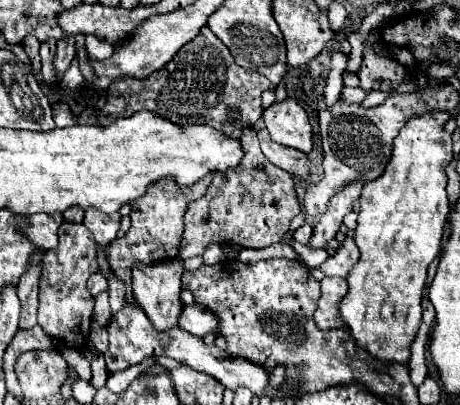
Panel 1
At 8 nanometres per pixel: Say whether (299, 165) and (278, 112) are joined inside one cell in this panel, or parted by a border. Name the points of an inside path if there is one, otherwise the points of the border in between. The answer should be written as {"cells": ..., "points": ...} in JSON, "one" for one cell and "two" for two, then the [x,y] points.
{"cells":"two","points":[[266,128],[268,138],[271,138],[271,141],[308,154]]}

